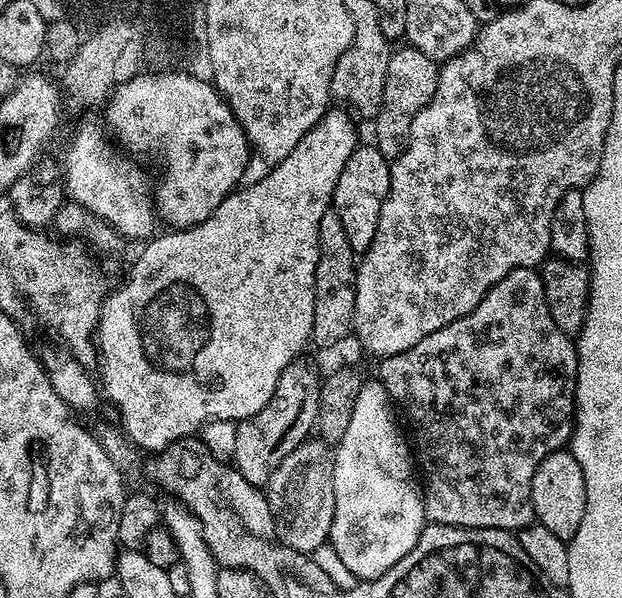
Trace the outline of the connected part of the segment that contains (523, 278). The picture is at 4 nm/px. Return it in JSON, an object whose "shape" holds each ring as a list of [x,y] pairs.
{"shape":[[[514,269],[501,279],[477,303],[469,315],[458,317],[453,323],[425,335],[403,353],[382,358],[378,362],[378,380],[387,388],[387,396],[396,406],[402,405],[403,413],[411,424],[415,436],[414,448],[417,450],[417,465],[425,482],[425,504],[427,521],[437,525],[455,525],[458,529],[506,529],[520,531],[536,520],[531,502],[531,484],[538,464],[551,452],[562,450],[571,440],[573,418],[575,416],[575,380],[579,357],[575,354],[576,342],[568,334],[562,333],[553,319],[545,299],[542,276],[535,269]]]}

